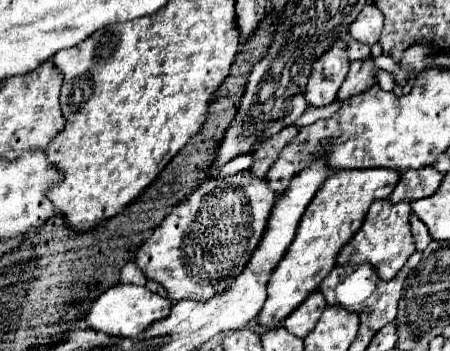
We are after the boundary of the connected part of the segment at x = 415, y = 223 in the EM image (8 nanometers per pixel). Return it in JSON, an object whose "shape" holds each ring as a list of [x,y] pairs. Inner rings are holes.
{"shape":[[[415,214],[411,216],[411,230],[413,230],[413,238],[415,238],[415,244],[417,244],[417,250],[425,250],[433,238],[431,238],[427,226]]]}

